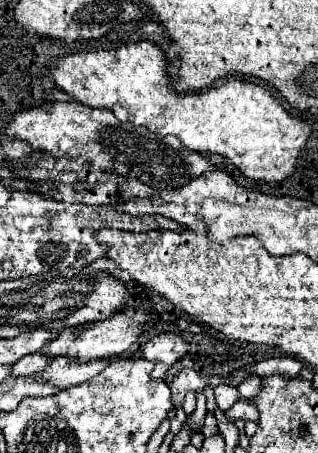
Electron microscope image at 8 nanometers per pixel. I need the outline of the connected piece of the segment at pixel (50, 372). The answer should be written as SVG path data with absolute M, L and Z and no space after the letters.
M62 356L62 358L54 360L52 364L48 364L44 372L38 372L38 374L52 384L58 382L62 388L70 388L70 386L82 384L84 380L92 380L108 364L110 364L110 360L92 360L92 362L80 364L78 360L70 360L70 358Z

